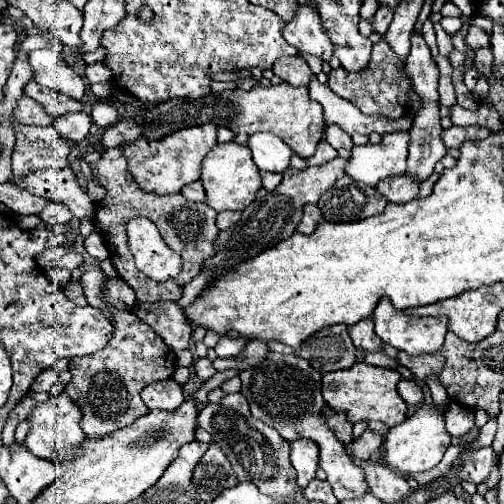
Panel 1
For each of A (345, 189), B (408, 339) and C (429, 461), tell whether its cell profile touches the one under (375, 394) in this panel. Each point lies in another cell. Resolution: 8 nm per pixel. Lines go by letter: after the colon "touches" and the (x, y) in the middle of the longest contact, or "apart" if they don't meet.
A: apart
B: apart
C: touches (399, 423)

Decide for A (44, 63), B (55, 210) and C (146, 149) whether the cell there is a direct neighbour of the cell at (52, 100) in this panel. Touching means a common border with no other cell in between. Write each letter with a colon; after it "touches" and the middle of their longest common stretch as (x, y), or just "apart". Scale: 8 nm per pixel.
A: touches (56, 91)
B: apart
C: apart

